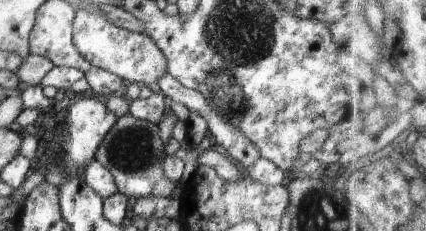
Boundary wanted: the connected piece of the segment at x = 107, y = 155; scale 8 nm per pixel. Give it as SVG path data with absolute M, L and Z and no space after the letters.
M126 113L117 118L116 123L104 136L95 153L98 160L114 178L117 191L138 198L170 198L178 182L169 180L163 170L162 139L158 134L158 124L148 120L139 120Z

